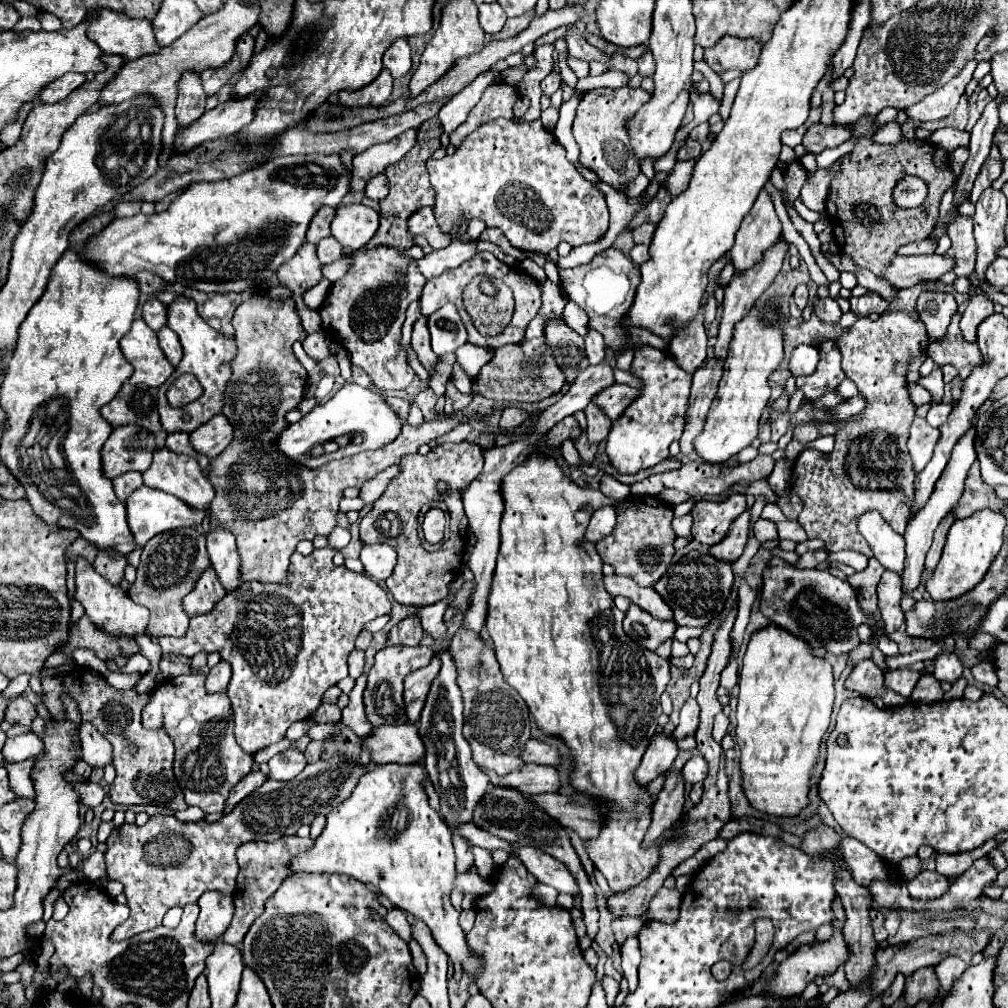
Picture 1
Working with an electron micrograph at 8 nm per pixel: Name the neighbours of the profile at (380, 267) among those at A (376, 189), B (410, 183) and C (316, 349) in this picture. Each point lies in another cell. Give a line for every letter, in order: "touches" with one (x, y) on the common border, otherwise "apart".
A: apart
B: touches (385, 244)
C: touches (326, 334)

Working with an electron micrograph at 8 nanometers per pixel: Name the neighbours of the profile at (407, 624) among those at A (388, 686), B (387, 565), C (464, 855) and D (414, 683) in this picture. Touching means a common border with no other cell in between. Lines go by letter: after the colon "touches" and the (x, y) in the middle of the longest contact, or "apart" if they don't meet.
A: touches (403, 644)
B: apart
C: touches (420, 622)
D: apart

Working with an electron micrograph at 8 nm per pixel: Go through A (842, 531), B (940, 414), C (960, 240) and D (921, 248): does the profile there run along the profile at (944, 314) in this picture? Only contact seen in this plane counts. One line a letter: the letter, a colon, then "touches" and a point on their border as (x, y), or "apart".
A: touches (925, 328)
B: apart
C: apart
D: apart

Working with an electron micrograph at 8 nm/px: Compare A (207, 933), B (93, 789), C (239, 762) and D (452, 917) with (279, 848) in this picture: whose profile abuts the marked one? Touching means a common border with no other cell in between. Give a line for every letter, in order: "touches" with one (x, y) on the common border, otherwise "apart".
A: touches (232, 916)
B: apart
C: apart
D: touches (297, 854)

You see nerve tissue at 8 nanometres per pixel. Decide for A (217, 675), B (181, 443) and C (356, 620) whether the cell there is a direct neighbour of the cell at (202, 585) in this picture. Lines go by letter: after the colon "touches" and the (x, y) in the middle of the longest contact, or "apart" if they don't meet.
A: apart
B: apart
C: touches (210, 609)

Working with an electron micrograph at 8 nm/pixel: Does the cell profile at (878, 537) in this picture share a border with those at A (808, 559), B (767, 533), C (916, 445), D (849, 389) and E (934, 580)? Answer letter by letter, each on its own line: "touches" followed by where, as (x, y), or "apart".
A: apart
B: apart
C: apart
D: apart
E: apart

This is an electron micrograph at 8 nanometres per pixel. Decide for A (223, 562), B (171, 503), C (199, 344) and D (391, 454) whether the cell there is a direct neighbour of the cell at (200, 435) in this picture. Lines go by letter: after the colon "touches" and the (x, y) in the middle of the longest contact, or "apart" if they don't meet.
A: apart
B: apart
C: touches (203, 422)
D: touches (233, 435)

